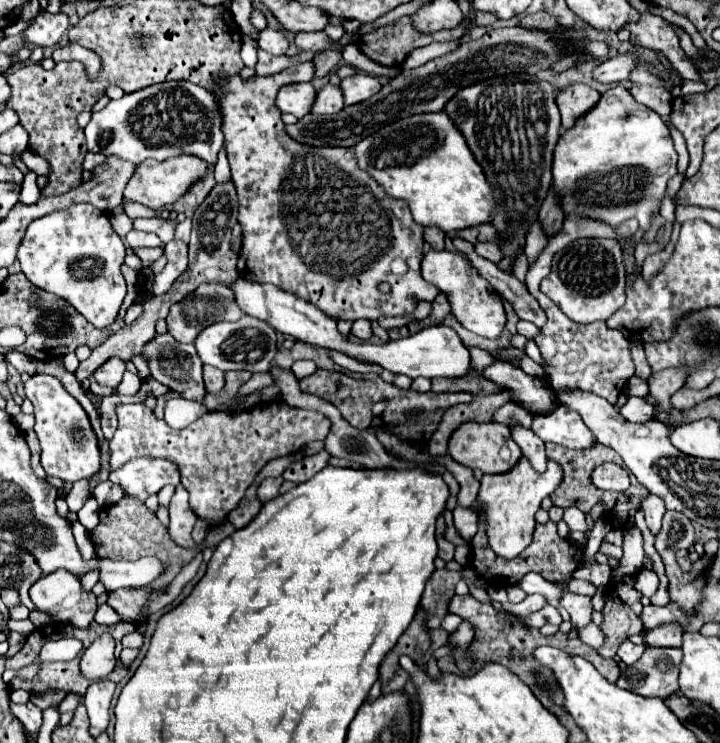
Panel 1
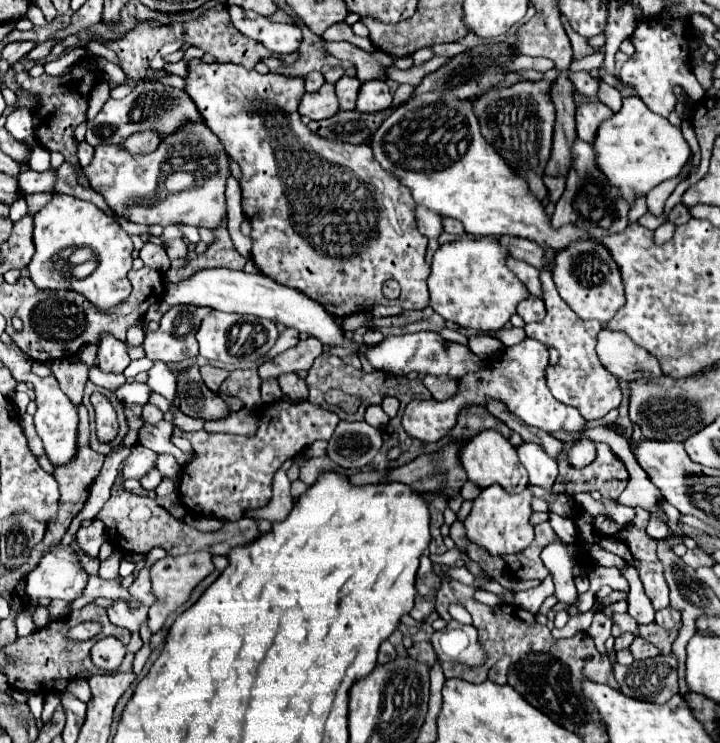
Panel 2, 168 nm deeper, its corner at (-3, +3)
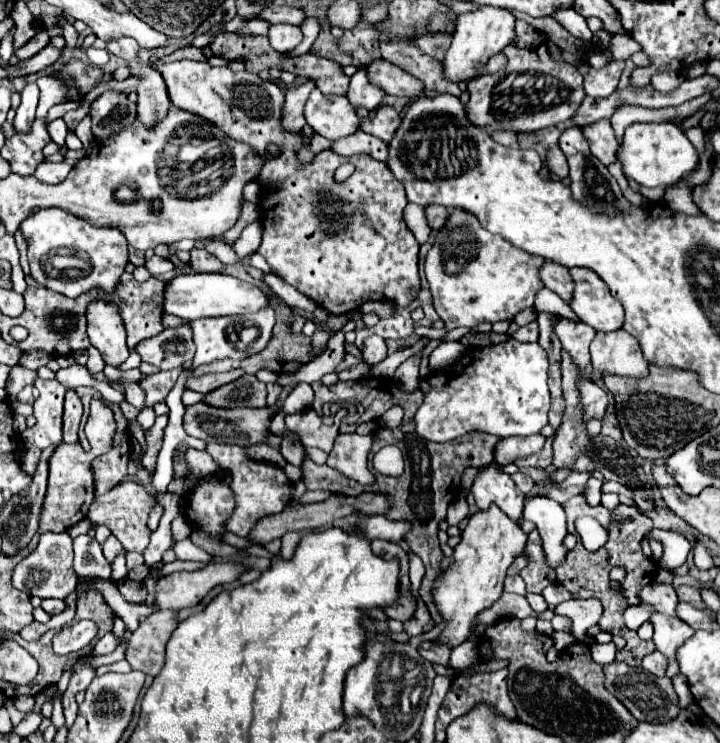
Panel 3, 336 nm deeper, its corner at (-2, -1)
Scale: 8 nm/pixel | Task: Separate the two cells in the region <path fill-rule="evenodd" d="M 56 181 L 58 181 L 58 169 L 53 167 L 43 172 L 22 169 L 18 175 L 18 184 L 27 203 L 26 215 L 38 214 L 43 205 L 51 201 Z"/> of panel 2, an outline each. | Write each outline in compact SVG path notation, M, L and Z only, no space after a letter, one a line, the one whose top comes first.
M53 167L43 172L22 169L18 175L18 184L24 195L33 193L54 193L56 181L58 181L58 169Z
M33 193L24 195L27 203L26 215L34 216L39 213L44 204L48 204L53 197L53 193Z

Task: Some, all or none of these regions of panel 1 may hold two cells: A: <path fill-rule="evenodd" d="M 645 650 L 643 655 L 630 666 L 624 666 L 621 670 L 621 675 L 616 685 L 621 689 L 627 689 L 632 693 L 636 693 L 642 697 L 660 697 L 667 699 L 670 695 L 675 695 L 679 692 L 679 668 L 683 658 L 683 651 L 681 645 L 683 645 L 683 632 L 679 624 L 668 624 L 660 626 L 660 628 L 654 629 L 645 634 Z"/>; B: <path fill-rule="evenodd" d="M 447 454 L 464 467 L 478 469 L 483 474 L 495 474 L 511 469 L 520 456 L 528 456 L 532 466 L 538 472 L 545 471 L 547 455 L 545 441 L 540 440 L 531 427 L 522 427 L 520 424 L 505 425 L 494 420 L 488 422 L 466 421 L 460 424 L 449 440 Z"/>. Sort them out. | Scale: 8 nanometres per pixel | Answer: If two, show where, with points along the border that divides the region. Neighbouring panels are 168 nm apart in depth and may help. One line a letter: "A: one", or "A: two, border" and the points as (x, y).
A: two, border (646, 645), (663, 646), (680, 648)
B: two, border (509, 426), (511, 437), (523, 453)

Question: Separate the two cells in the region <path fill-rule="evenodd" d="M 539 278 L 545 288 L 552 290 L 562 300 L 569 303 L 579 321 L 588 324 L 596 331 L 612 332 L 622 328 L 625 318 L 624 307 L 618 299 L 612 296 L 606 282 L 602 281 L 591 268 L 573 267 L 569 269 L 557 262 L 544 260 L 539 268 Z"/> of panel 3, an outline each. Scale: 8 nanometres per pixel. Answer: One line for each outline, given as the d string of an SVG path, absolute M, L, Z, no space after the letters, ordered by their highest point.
M544 260L544 263L539 268L539 278L545 288L552 290L562 300L570 303L574 291L574 281L569 268L551 260Z
M573 267L569 271L574 281L569 306L579 321L596 331L621 329L625 318L624 307L612 296L606 282L591 268Z

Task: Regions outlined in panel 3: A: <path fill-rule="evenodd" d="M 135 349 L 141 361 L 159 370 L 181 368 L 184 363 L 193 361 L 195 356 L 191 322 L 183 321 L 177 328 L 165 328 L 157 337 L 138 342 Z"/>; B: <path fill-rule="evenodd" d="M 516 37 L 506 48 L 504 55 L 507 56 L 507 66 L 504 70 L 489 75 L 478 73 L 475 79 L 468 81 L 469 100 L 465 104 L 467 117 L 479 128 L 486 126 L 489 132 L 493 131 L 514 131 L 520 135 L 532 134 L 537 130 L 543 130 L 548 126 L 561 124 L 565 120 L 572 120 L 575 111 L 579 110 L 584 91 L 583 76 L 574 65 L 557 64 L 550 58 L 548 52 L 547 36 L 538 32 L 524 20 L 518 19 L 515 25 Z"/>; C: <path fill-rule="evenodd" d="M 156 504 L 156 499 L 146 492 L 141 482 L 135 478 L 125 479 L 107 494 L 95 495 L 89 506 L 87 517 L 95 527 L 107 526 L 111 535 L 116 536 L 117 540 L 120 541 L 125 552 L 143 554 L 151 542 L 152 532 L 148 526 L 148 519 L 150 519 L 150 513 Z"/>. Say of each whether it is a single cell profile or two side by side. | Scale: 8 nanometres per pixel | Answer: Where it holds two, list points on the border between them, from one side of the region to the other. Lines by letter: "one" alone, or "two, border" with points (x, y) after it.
A: one
B: one
C: one

